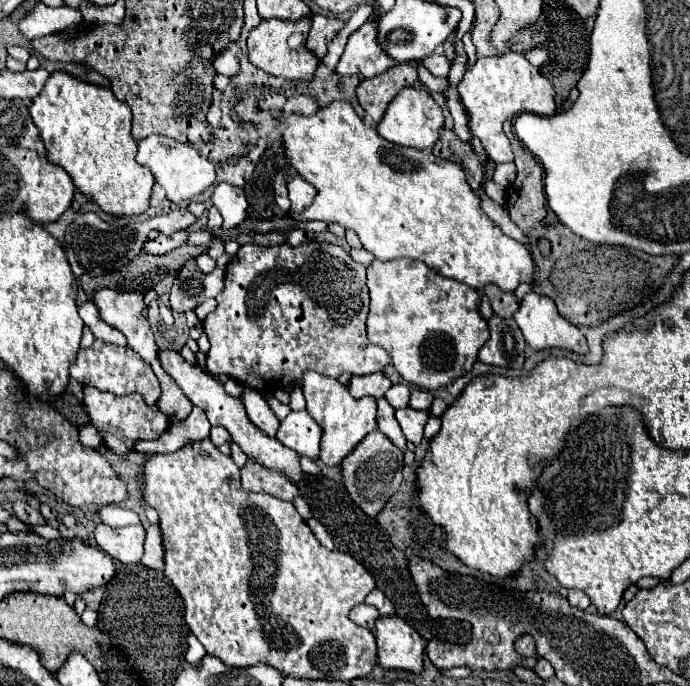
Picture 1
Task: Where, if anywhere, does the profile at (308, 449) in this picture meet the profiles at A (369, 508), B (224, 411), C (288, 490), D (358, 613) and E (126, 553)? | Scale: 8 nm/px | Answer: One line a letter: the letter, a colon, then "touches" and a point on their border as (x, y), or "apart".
A: apart
B: touches (287, 447)
C: apart
D: apart
E: apart

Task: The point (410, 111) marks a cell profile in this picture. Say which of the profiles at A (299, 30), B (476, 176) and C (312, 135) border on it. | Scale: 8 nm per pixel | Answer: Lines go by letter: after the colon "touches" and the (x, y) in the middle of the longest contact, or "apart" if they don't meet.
A: apart
B: touches (438, 139)
C: touches (400, 145)

